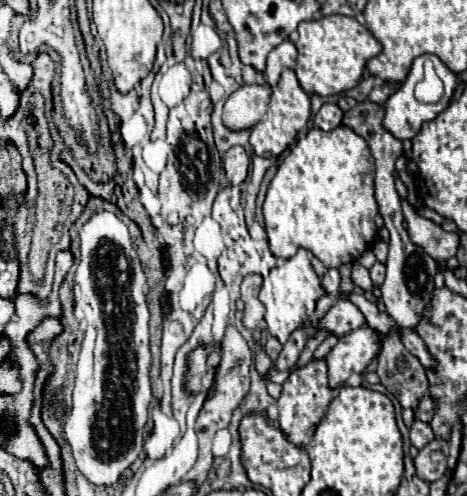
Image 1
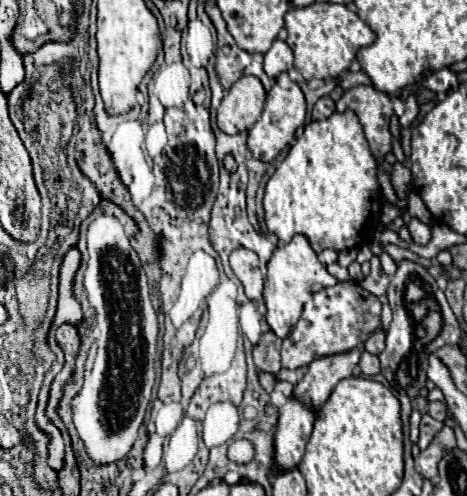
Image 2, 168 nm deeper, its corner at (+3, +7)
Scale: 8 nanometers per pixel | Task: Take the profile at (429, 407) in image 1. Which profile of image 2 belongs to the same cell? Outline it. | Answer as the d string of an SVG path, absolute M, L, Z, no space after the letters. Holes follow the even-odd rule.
M434 401L434 403L428 405L428 415L438 419L438 421L444 421L448 417L448 409L446 409L446 405L442 401Z

